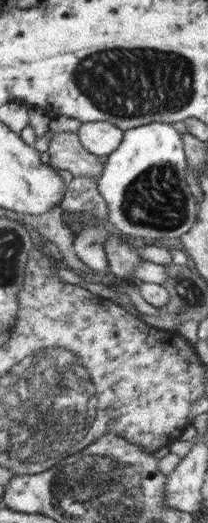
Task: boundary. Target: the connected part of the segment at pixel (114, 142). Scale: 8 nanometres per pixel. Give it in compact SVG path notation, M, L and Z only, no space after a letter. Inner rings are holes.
M110 121L83 122L78 132L82 144L96 156L111 155L123 141L124 133Z

